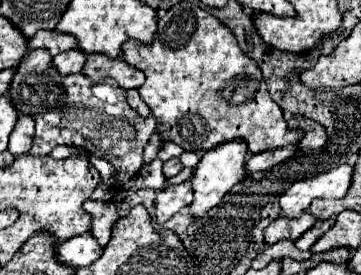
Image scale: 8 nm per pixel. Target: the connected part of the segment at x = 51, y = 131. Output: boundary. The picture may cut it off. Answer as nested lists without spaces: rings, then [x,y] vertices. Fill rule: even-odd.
[[[82,73],[64,77],[62,87],[66,91],[66,105],[60,111],[48,111],[40,113],[40,117],[34,117],[36,135],[30,155],[48,155],[54,145],[74,145],[88,149],[88,153],[92,153],[94,157],[106,159],[114,165],[116,181],[112,181],[112,187],[122,187],[140,171],[142,151],[156,129],[156,119],[140,117],[138,113],[134,113],[134,109],[130,109],[130,105],[126,103],[124,89],[116,89],[108,83],[92,85],[92,81],[88,81],[88,77],[84,77]]]

